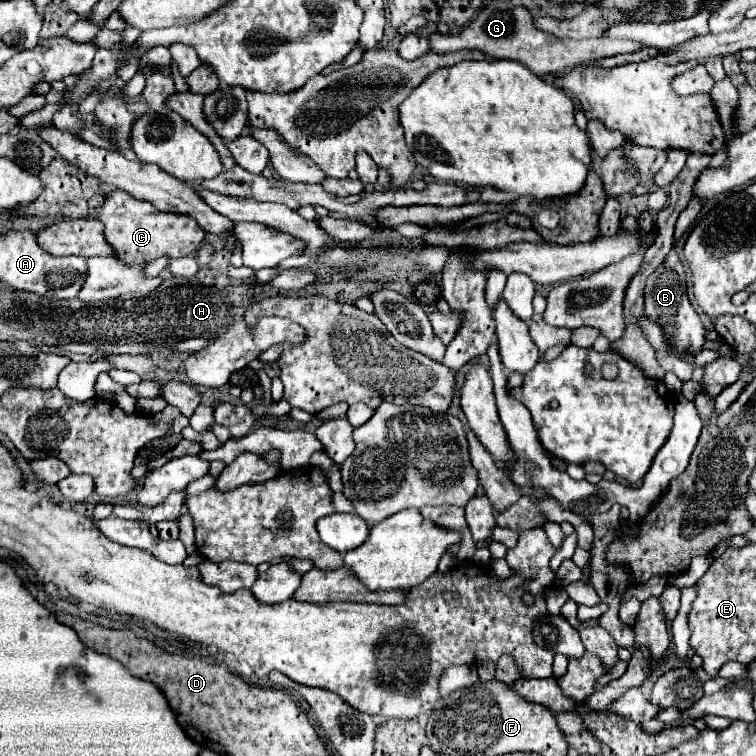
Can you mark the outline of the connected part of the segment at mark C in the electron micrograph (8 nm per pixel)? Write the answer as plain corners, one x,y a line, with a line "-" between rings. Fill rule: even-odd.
123,190
107,194
103,206
99,206
99,220
105,224
105,238
125,264
149,264
159,256
185,258
191,256
203,242
205,232
191,216
169,214
155,210
149,202
135,200

